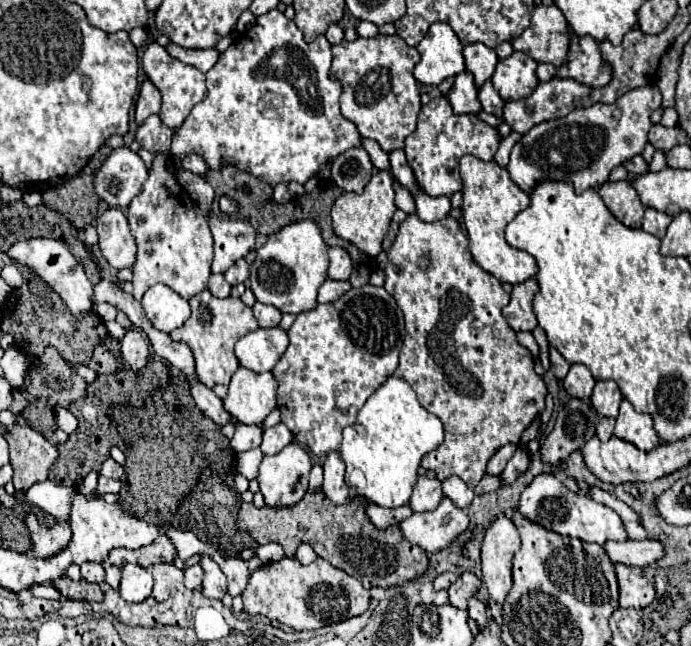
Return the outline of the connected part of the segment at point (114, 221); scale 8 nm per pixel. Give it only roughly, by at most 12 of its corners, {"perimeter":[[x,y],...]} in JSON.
{"perimeter":[[120,209],[96,219],[100,251],[112,267],[132,267],[136,243]]}

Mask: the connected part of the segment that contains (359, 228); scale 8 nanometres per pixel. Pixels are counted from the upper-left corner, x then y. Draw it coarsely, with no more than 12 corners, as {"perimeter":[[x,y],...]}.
{"perimeter":[[372,175],[362,195],[342,193],[334,233],[368,257],[382,251],[394,177]]}

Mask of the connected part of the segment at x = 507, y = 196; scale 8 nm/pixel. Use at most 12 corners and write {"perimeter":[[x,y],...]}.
{"perimeter":[[460,159],[470,255],[502,283],[538,267],[504,227],[528,195],[496,161]]}

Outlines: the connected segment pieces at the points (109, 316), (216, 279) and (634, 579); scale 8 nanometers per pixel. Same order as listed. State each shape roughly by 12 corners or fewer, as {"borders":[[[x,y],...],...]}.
{"borders":[[[106,302],[92,310],[103,322],[115,320],[118,313]],[[222,273],[210,277],[208,291],[214,297],[228,297],[230,283]],[[616,565],[620,607],[636,611],[656,597],[654,583]]]}

